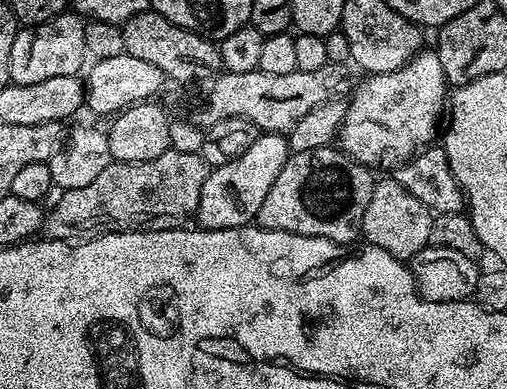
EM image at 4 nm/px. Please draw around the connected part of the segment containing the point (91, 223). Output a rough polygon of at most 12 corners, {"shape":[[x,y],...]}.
{"shape":[[200,154],[110,162],[48,207],[46,239],[176,230],[210,167]]}

